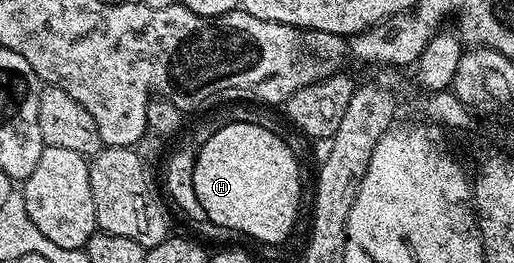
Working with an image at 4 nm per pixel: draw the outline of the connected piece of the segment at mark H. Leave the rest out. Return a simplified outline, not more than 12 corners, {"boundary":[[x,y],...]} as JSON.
{"boundary":[[249,122],[213,129],[194,164],[204,218],[284,242],[301,163]]}

